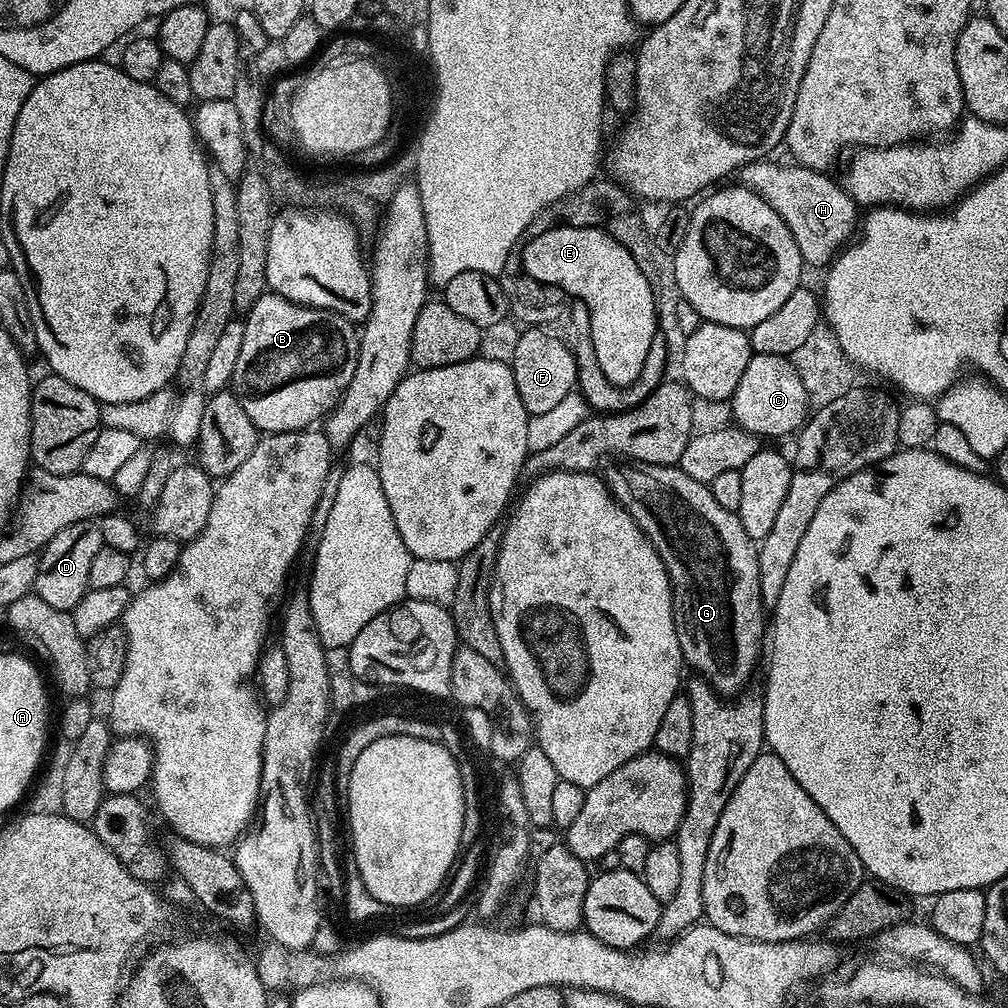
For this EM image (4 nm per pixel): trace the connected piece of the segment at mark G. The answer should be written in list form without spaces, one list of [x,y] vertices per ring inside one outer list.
[[[635,462],[617,463],[617,468],[612,468],[608,473],[603,473],[602,479],[608,486],[608,491],[612,493],[614,499],[622,505],[630,514],[630,518],[634,518],[634,522],[642,530],[642,534],[652,543],[654,550],[658,550],[658,554],[662,558],[662,562],[668,571],[668,577],[672,583],[672,613],[674,614],[674,622],[676,623],[676,633],[678,634],[678,642],[680,643],[680,655],[683,663],[693,668],[693,673],[699,674],[703,679],[711,684],[714,691],[720,693],[725,698],[735,697],[737,694],[743,693],[749,687],[748,684],[752,680],[752,675],[756,672],[756,663],[760,660],[760,643],[766,640],[766,609],[762,598],[760,597],[760,578],[758,576],[758,547],[757,541],[750,538],[750,534],[746,534],[746,530],[742,526],[739,515],[730,510],[726,510],[726,506],[718,506],[711,487],[702,482],[698,482],[694,478],[690,478],[690,474],[686,474],[679,466],[667,464],[666,466],[654,466],[653,464],[637,464]]]

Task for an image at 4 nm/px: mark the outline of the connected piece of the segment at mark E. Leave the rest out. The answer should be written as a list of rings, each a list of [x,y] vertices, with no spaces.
[[[603,227],[551,228],[544,234],[531,237],[523,245],[522,271],[538,282],[561,288],[569,297],[581,300],[586,306],[590,314],[594,354],[598,358],[598,366],[602,366],[602,374],[610,384],[627,388],[639,381],[646,354],[650,354],[650,346],[658,335],[654,295],[642,270],[622,242],[616,241]]]

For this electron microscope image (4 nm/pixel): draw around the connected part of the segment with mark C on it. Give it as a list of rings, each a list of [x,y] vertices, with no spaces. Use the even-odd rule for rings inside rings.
[[[753,354],[738,378],[738,386],[731,398],[732,420],[744,431],[757,438],[788,436],[799,433],[810,415],[808,391],[798,378],[795,364],[787,356]]]

